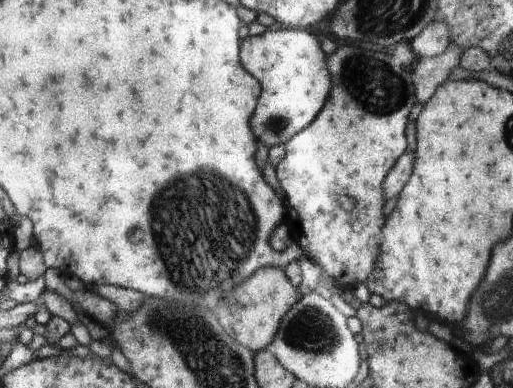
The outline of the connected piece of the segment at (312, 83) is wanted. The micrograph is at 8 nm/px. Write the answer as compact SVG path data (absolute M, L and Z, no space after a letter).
M303 29L267 30L263 35L247 37L249 41L241 47L241 63L245 63L261 83L265 83L261 107L257 107L257 115L253 115L253 131L257 131L257 139L268 148L286 144L317 117L329 97L331 79L325 53L315 35Z

